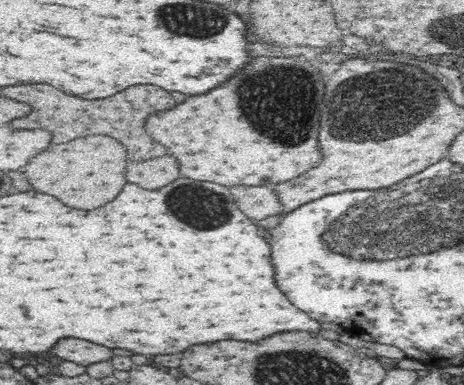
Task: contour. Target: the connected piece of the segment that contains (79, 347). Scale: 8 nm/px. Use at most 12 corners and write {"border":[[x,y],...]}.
{"border":[[62,341],[54,355],[89,365],[114,359],[90,341]]}

